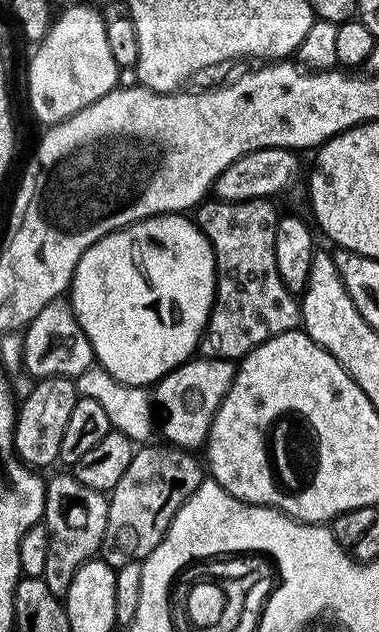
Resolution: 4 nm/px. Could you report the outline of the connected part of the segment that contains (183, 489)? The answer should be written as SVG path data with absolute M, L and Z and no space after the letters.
M149 444L138 449L135 460L131 460L131 468L119 480L119 488L115 488L109 498L109 519L107 520L107 536L101 545L100 557L114 570L122 570L132 562L144 563L163 544L171 524L176 520L177 513L187 505L191 496L195 496L198 488L207 481L207 470L197 459L196 453L178 450L168 444Z

